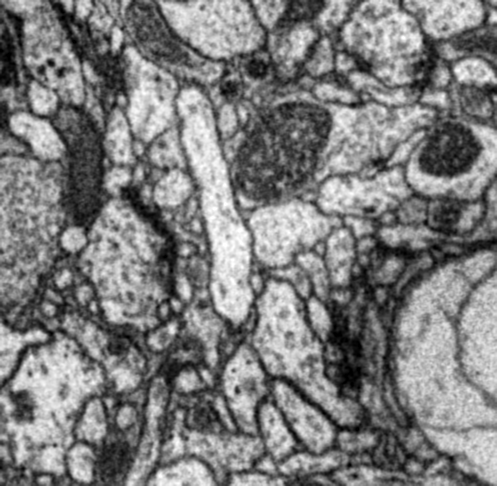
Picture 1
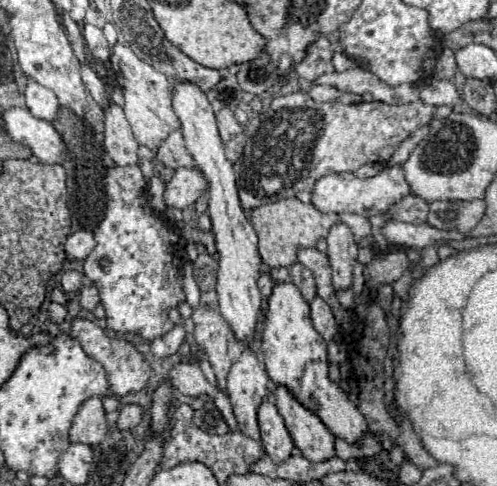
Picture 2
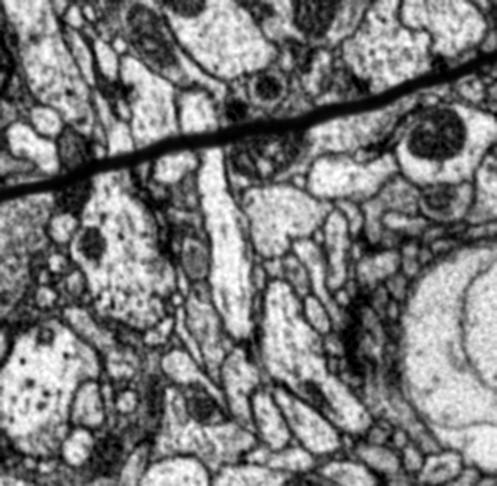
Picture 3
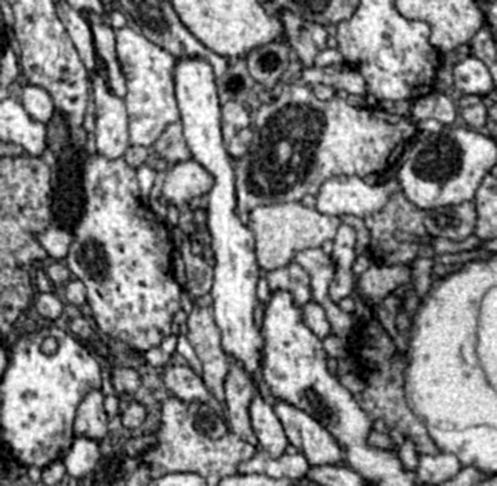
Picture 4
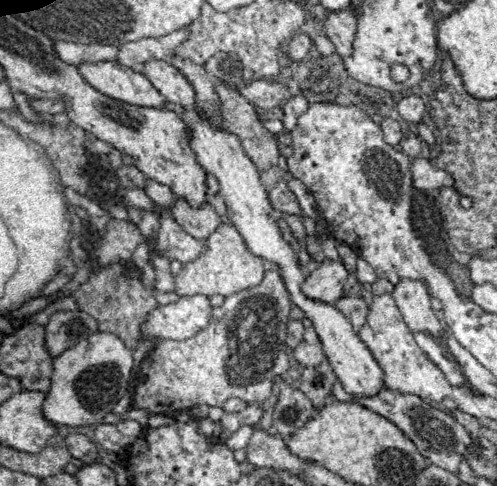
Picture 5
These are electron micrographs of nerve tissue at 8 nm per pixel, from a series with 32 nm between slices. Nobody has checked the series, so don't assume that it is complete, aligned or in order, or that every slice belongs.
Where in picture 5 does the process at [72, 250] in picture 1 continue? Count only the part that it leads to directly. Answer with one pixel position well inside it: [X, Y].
[428, 177]

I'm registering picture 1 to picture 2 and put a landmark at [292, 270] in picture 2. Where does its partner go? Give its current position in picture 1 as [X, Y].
[288, 271]

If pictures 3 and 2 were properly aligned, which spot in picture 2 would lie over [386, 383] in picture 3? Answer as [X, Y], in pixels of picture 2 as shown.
[386, 391]

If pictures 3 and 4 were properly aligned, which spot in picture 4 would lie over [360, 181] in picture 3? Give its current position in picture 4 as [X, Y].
[369, 200]

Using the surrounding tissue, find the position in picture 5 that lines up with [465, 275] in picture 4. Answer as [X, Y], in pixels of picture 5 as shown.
[42, 281]

